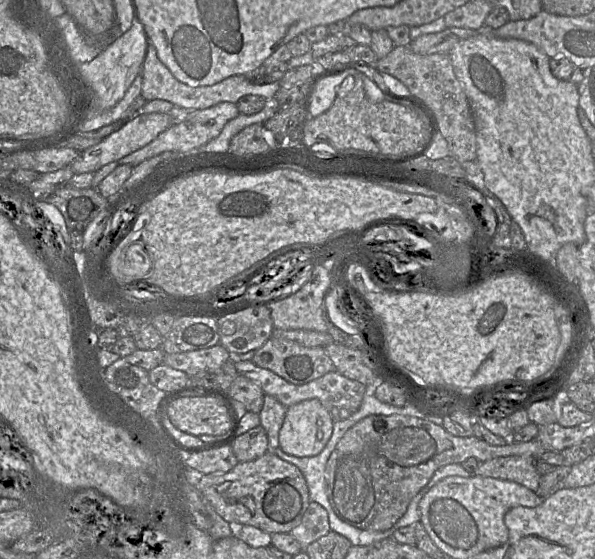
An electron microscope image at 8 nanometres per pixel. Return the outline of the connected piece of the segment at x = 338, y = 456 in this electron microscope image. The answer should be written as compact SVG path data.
M370 415L348 429L332 451L325 469L326 490L341 521L361 530L385 531L406 513L411 500L435 472L448 464L461 464L471 457L480 463L508 456L539 458L544 452L536 439L493 446L475 436L453 436L428 419Z

